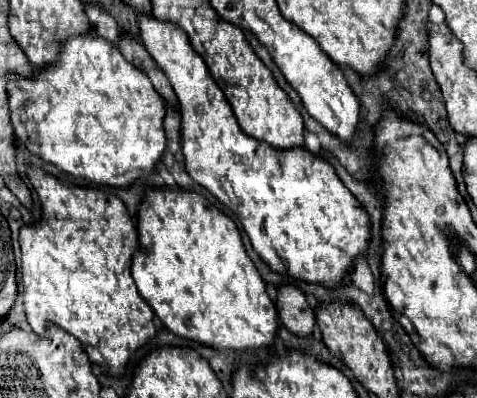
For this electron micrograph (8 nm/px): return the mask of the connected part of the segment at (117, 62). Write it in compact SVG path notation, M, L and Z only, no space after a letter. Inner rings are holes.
M84 34L84 36L76 36L76 38L68 38L62 42L62 54L58 58L56 64L36 72L36 76L32 78L20 78L20 76L10 76L8 78L8 94L10 94L10 112L12 112L12 124L18 136L20 146L28 148L32 154L36 154L38 158L42 158L48 164L54 164L58 170L72 174L72 176L82 176L92 184L106 184L106 186L114 186L114 188L126 188L130 186L134 180L138 178L146 178L150 174L156 172L156 166L162 162L164 152L166 152L166 132L164 132L164 116L166 116L166 104L162 100L162 96L154 90L150 78L146 78L146 74L142 74L136 66L132 66L130 62L126 62L120 54L120 50L116 46L112 46L110 42L102 40L96 34Z

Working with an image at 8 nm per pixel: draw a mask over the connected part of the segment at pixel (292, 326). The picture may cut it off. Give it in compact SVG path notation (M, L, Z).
M282 286L278 290L278 314L286 330L296 336L310 336L316 326L316 316L306 296L296 286Z

